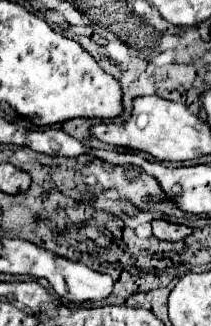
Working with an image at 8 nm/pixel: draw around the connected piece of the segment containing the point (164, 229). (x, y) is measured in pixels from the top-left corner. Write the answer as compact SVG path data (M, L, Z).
M163 219L153 221L153 235L157 239L163 239L163 241L183 241L191 233L193 233L193 229L185 227L185 225L173 225L173 223L167 223Z

